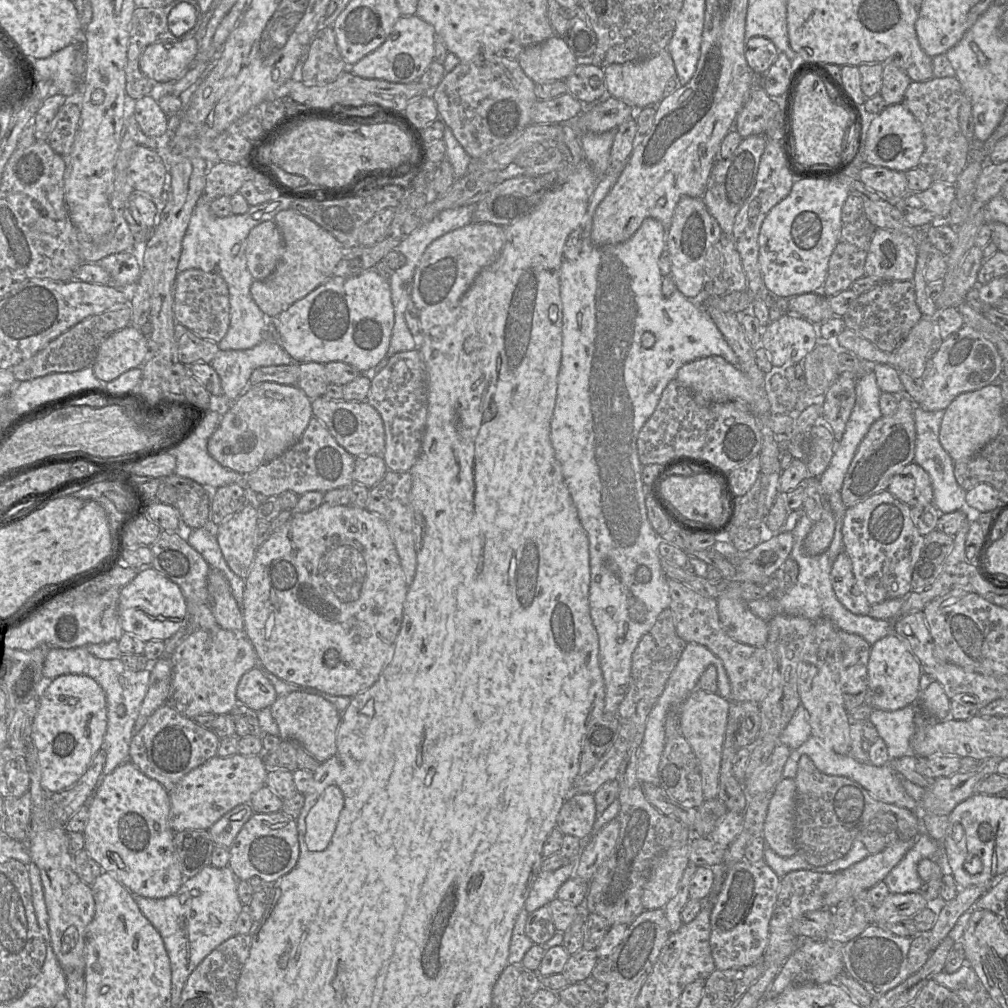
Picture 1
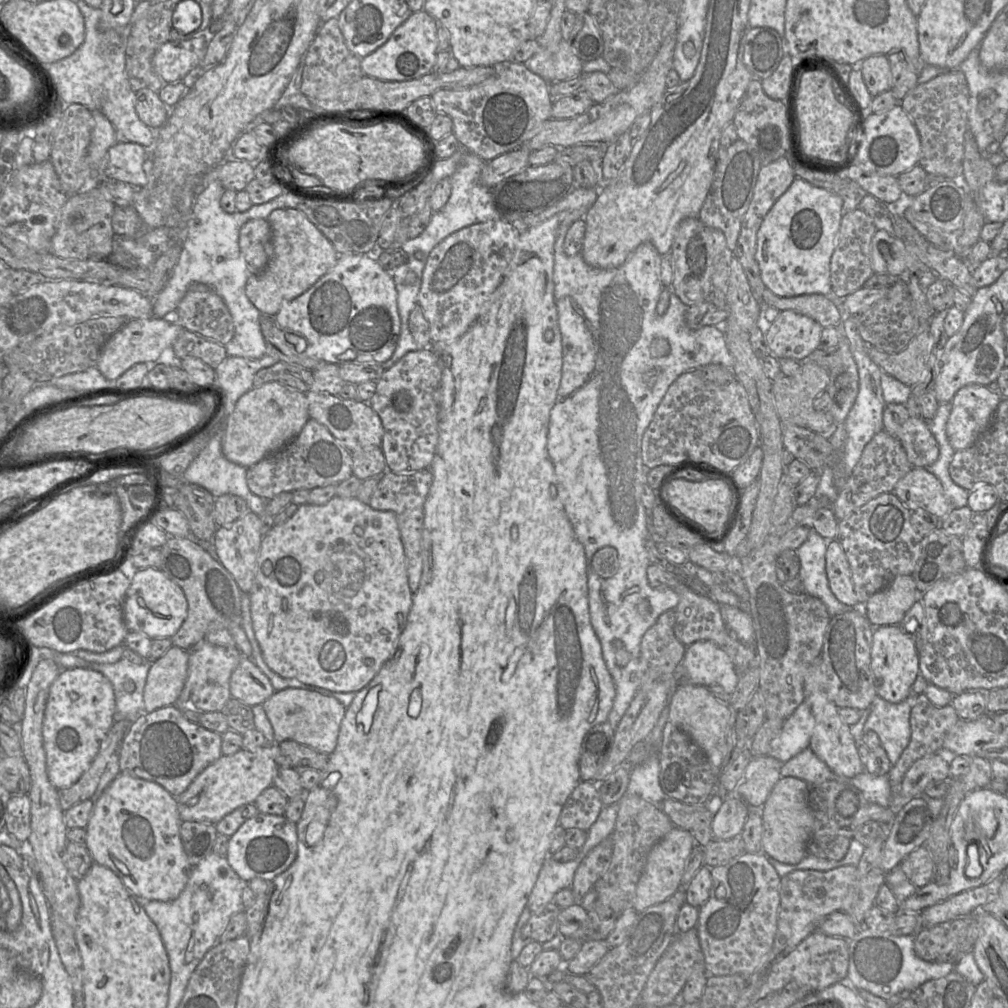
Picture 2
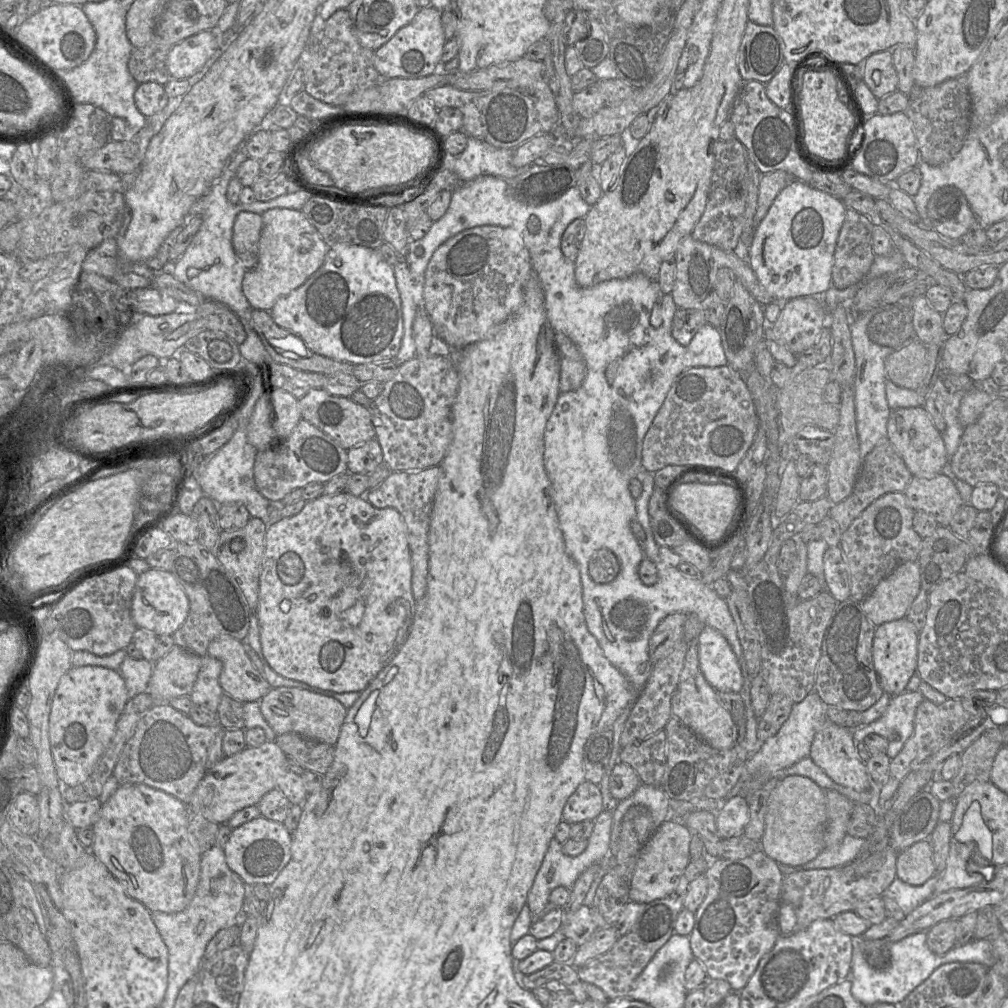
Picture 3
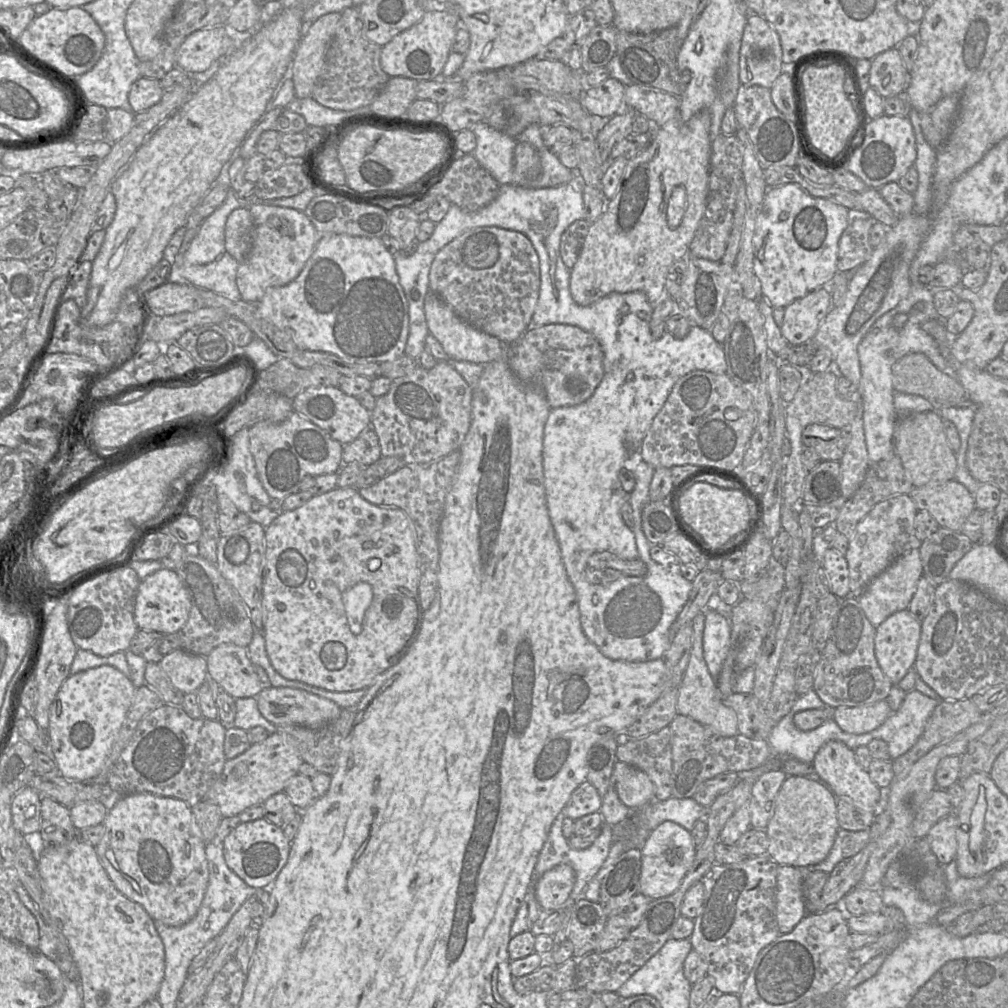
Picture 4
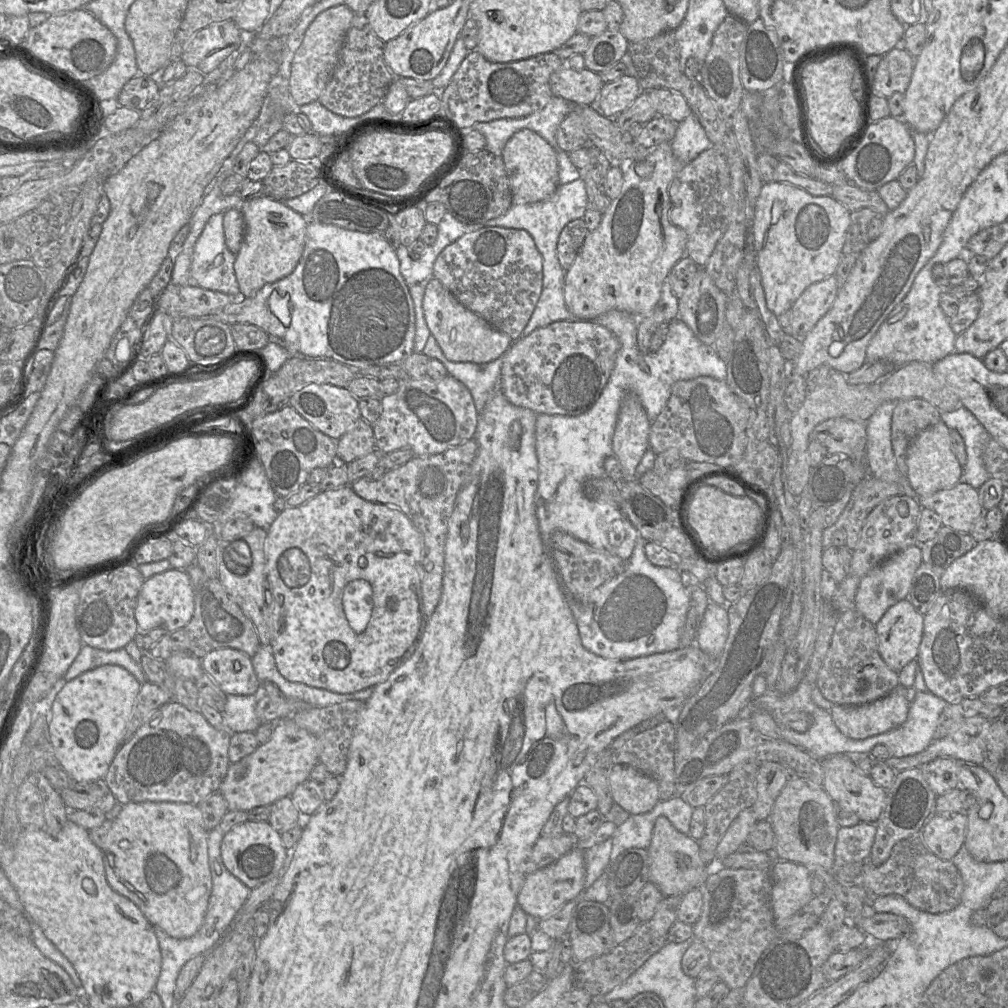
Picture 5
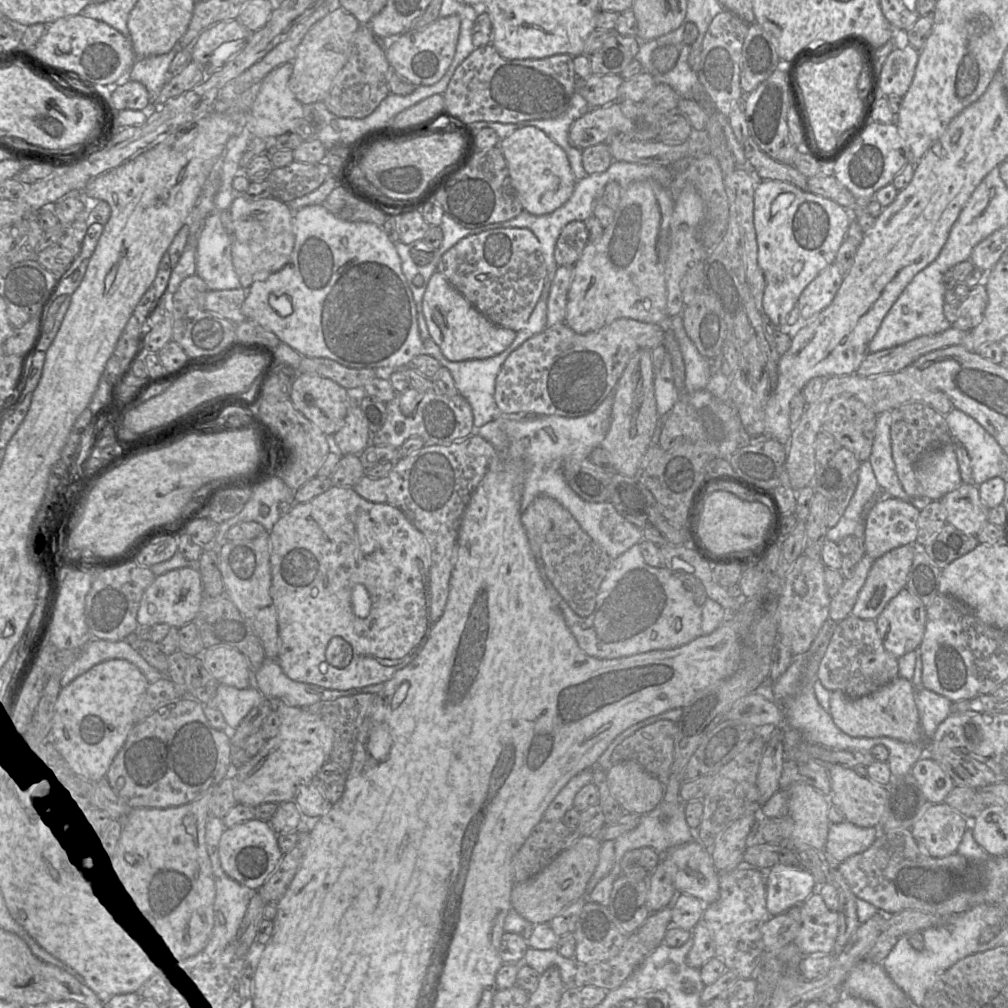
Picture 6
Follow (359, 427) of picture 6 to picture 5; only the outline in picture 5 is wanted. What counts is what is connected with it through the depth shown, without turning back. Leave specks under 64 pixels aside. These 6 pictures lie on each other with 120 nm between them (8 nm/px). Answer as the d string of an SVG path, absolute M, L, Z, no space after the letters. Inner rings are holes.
M360 418L338 441L337 458L346 464L375 450L373 427Z

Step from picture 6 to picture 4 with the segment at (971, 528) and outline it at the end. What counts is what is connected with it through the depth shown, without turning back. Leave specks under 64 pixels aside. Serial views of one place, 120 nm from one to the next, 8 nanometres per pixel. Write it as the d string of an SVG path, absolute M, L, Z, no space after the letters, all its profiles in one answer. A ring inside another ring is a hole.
M955 479L914 487L909 494L918 510L927 510L939 527L961 530L968 516L976 509L974 494Z

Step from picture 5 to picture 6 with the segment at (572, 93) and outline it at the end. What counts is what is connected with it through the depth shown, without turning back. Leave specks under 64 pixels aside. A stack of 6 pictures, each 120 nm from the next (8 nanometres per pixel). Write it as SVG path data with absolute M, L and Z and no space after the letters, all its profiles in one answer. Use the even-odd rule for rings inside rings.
M591 74L587 78L577 78L575 92L587 101L591 108L609 105L618 99L618 89L623 83L620 75Z

